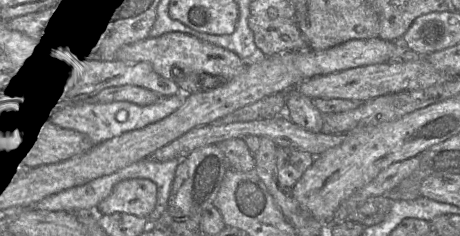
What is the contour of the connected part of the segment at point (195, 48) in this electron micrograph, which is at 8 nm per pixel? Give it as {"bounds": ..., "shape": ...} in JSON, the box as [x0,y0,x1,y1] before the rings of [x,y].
{"bounds":[117,32,247,95],"shape":[[[170,32],[138,41],[130,45],[117,60],[126,63],[148,62],[158,75],[173,81],[186,95],[222,86],[247,66],[234,52],[181,32]]]}

